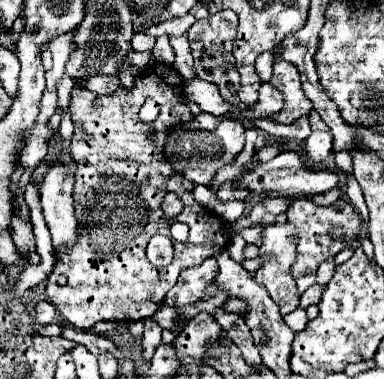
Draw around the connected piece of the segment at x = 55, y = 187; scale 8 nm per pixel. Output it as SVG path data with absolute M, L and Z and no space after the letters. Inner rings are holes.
M54 160L52 168L48 168L42 184L40 184L40 200L44 208L44 218L48 222L54 246L74 246L74 238L78 238L78 222L74 218L74 204L72 204L72 188L74 176L68 168L62 166L62 160Z

